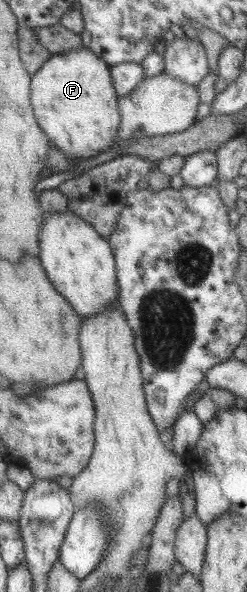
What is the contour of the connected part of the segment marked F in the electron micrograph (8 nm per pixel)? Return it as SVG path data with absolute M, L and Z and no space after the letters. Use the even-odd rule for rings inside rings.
M87 47L56 53L31 75L29 100L38 127L60 153L78 160L107 151L117 137L119 109L110 65Z

